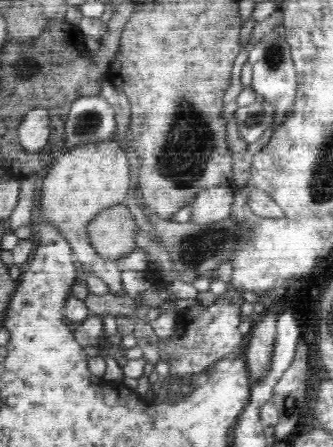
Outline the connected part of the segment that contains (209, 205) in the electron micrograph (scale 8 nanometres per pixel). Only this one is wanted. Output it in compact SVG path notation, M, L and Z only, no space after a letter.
M233 186L213 187L196 194L188 204L188 223L198 227L229 218L231 214Z

